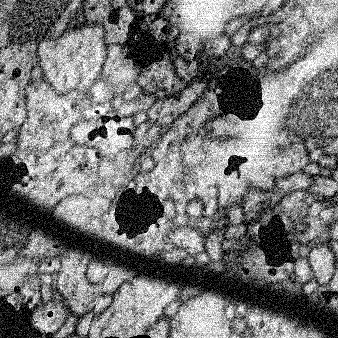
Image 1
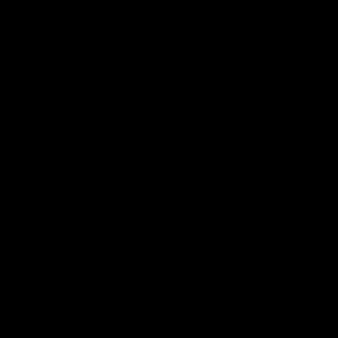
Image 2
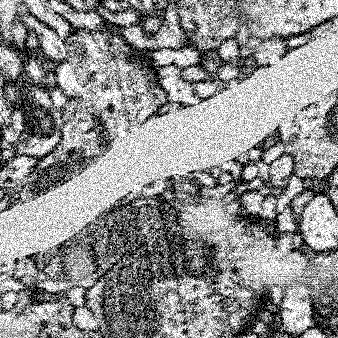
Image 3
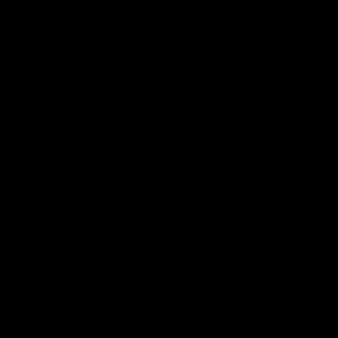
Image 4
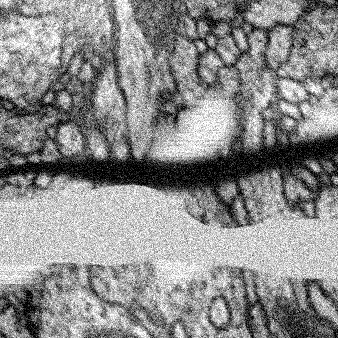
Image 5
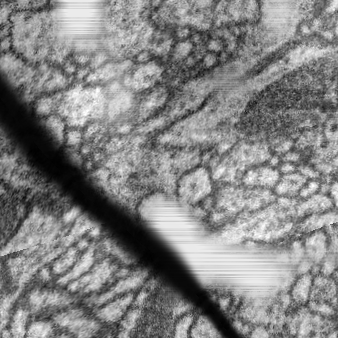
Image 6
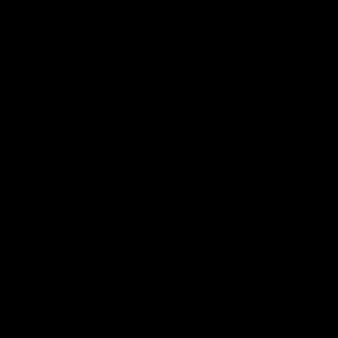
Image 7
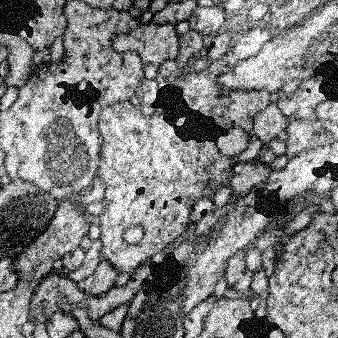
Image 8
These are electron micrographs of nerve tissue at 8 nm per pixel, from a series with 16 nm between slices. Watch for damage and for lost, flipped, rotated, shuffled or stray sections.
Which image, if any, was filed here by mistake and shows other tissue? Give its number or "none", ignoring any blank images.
3

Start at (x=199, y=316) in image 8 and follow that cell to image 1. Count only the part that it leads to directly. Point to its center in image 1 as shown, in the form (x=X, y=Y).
(x=158, y=336)

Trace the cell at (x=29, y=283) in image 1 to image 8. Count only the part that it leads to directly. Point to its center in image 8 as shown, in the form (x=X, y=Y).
(x=75, y=259)

